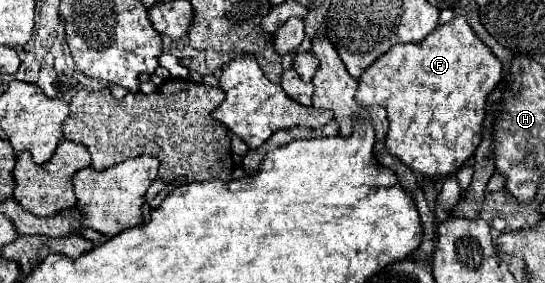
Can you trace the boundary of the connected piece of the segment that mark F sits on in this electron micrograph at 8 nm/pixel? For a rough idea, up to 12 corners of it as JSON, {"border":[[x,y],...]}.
{"border":[[464,17],[358,79],[388,153],[444,179],[482,139],[502,63]]}

